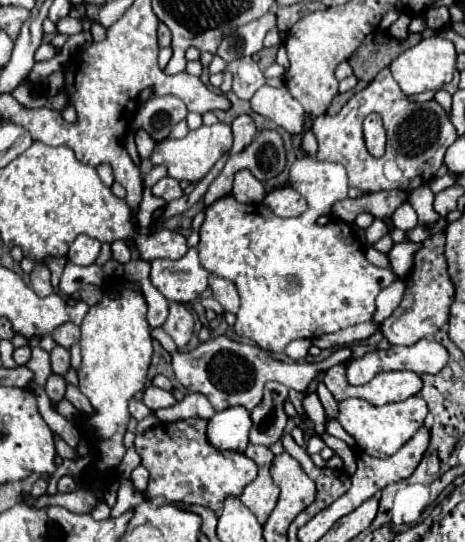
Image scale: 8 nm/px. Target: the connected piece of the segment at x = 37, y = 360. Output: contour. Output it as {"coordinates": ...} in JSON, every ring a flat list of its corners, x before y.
{"coordinates":[[40,347,31,348,31,358,27,361,27,367,35,373,33,383,43,387,51,375,51,367,49,367,49,353,43,351]]}

